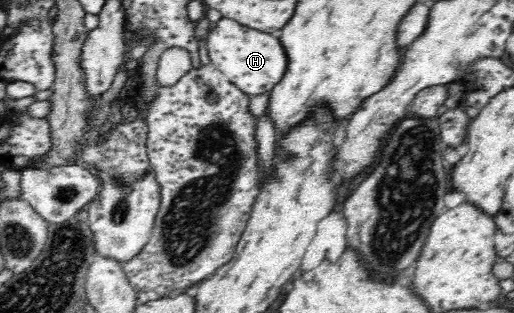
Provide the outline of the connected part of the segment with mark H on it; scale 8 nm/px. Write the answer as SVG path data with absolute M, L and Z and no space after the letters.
M221 19L209 31L207 37L207 51L219 71L223 71L231 83L247 95L259 95L271 91L287 71L287 55L279 41L279 37L255 31L251 27L243 27L233 19Z

